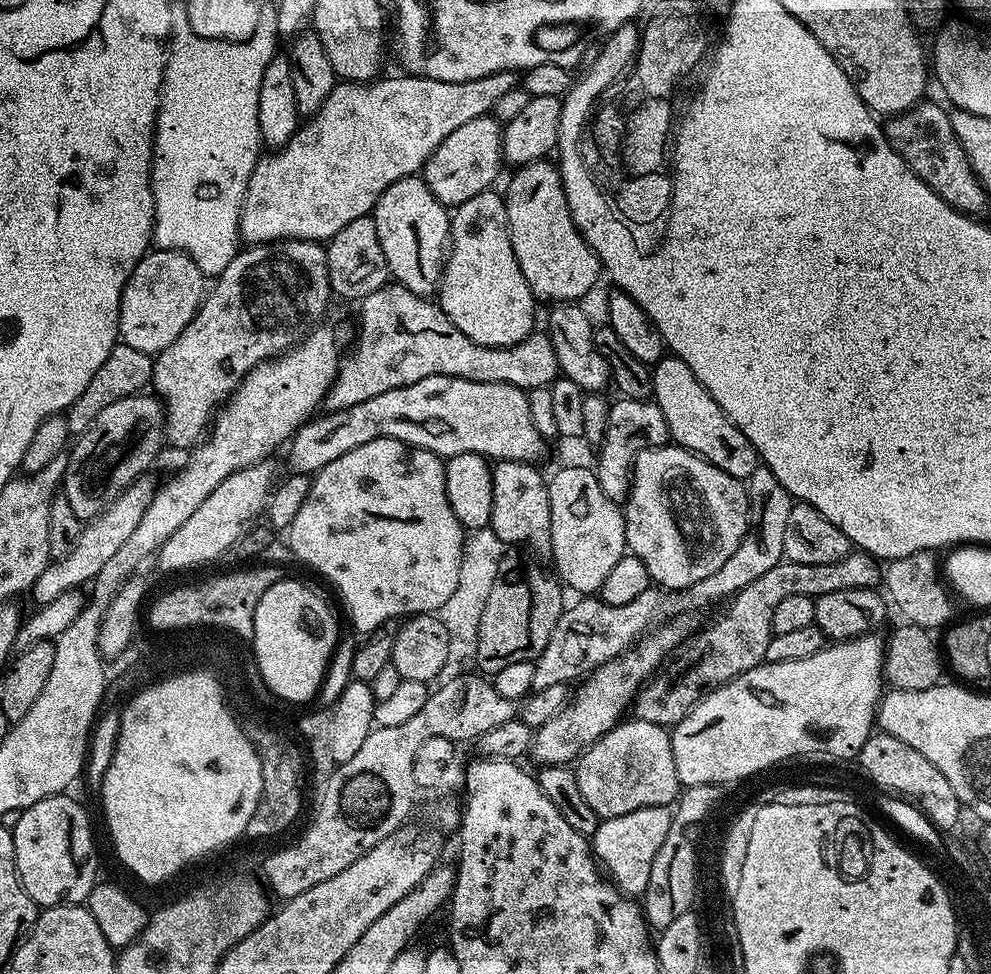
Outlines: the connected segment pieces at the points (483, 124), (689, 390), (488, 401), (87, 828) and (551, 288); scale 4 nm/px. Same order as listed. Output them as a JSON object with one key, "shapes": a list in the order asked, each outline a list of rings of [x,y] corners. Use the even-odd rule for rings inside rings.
{"shapes":[[[[489,114],[482,118],[470,118],[466,126],[458,126],[434,150],[432,157],[424,163],[422,175],[430,194],[445,206],[455,206],[482,194],[493,187],[496,175],[502,169],[504,134],[501,121]]],[[[665,355],[663,360],[651,369],[652,373],[652,395],[658,410],[662,410],[662,418],[666,418],[668,434],[673,445],[692,452],[695,456],[700,456],[706,462],[718,466],[718,470],[726,470],[734,478],[747,481],[750,474],[754,474],[756,468],[761,467],[762,461],[756,455],[754,446],[726,418],[722,406],[710,398],[706,386],[694,378],[694,370],[686,366],[686,362],[679,360],[677,356]]],[[[431,376],[410,386],[386,390],[386,394],[374,394],[374,398],[366,398],[366,402],[346,406],[346,410],[325,411],[323,415],[309,419],[287,445],[288,464],[293,473],[320,472],[327,464],[334,462],[334,458],[342,458],[342,454],[350,454],[350,450],[358,450],[358,446],[366,446],[366,442],[374,442],[374,438],[394,438],[403,444],[430,450],[441,458],[469,452],[486,456],[492,462],[521,460],[527,464],[540,462],[546,447],[544,436],[538,434],[534,418],[530,418],[528,392],[502,382],[474,382],[453,376]]],[[[61,794],[42,798],[42,802],[34,802],[34,806],[24,809],[18,826],[12,829],[16,873],[20,875],[20,885],[41,909],[53,908],[59,904],[83,905],[90,890],[98,882],[96,856],[92,853],[92,824],[88,821],[83,806],[70,797],[71,795]]],[[[547,159],[535,160],[533,164],[522,164],[515,169],[516,172],[512,176],[512,181],[508,184],[508,189],[503,189],[504,205],[508,211],[508,229],[510,230],[510,242],[514,246],[514,258],[518,258],[518,266],[522,270],[522,274],[526,276],[526,282],[530,286],[532,295],[537,301],[544,302],[580,302],[583,301],[583,296],[591,290],[596,284],[596,279],[602,276],[600,267],[600,259],[594,254],[594,250],[582,238],[582,234],[574,226],[572,215],[570,214],[570,206],[566,206],[566,194],[562,190],[562,178],[560,177],[560,169],[555,163],[548,164]]]]}

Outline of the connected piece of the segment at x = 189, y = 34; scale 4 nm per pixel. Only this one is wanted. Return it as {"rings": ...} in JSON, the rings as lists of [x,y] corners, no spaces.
{"rings":[[[276,8],[260,9],[257,29],[248,41],[208,40],[192,32],[184,10],[173,11],[170,43],[166,48],[160,109],[156,115],[156,135],[152,138],[152,193],[154,226],[152,244],[175,252],[185,252],[202,270],[205,278],[215,278],[230,266],[241,247],[240,215],[246,186],[262,155],[258,130],[258,90],[262,74],[277,55]]]}

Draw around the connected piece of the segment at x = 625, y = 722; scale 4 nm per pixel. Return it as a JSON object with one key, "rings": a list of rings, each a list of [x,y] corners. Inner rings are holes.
{"rings":[[[635,718],[621,719],[620,723],[615,724],[606,734],[602,734],[602,738],[598,738],[598,742],[591,744],[587,750],[576,757],[574,761],[574,771],[578,778],[578,790],[582,790],[582,798],[586,798],[586,803],[590,806],[590,810],[594,810],[594,814],[600,817],[601,820],[618,818],[618,814],[630,814],[630,810],[642,810],[642,806],[673,805],[676,800],[679,799],[679,795],[682,791],[677,766],[674,763],[671,733],[663,725],[652,722],[642,722]]]}

